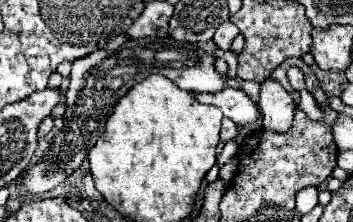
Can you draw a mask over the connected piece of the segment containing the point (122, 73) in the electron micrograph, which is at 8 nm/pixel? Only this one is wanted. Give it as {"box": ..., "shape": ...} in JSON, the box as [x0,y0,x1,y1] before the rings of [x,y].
{"box":[20,37,228,195],"shape":[[[172,37],[134,39],[126,41],[116,51],[98,49],[96,53],[74,61],[70,87],[66,89],[64,127],[52,137],[52,143],[44,153],[42,161],[30,167],[26,175],[22,175],[20,187],[24,187],[30,195],[42,195],[64,183],[84,163],[90,147],[94,145],[94,139],[98,139],[104,133],[106,119],[110,117],[118,99],[152,73],[168,77],[180,89],[186,89],[190,93],[212,93],[220,87],[226,87],[228,77],[220,77],[212,63],[212,55],[202,53],[202,49],[190,43],[178,43]]]}

